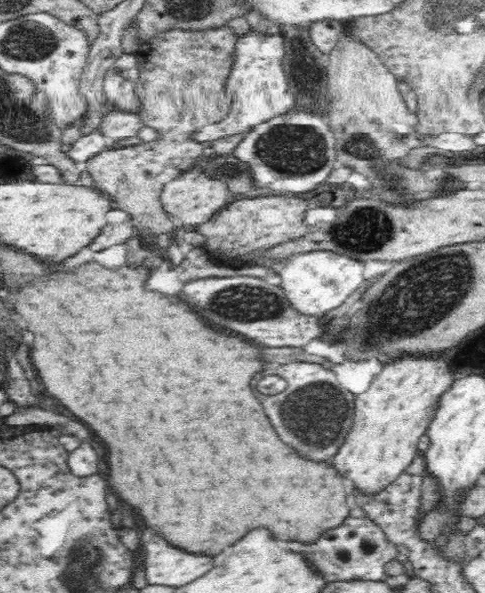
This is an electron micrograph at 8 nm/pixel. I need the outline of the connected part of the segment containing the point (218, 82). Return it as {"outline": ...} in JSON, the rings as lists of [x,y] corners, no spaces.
{"outline":[[[228,26],[207,31],[161,31],[155,38],[142,43],[135,55],[138,60],[140,80],[136,86],[136,95],[140,102],[137,114],[145,126],[154,128],[159,136],[151,142],[142,142],[134,146],[121,146],[121,148],[107,147],[84,163],[83,169],[87,170],[97,189],[107,193],[114,206],[131,214],[134,222],[139,227],[141,236],[152,246],[155,237],[164,234],[167,239],[175,236],[180,223],[174,221],[163,208],[160,194],[163,185],[186,171],[202,159],[205,148],[201,142],[193,142],[193,134],[204,125],[220,122],[229,112],[232,93],[225,92],[226,79],[228,78],[235,58],[235,44],[238,35]]]}

